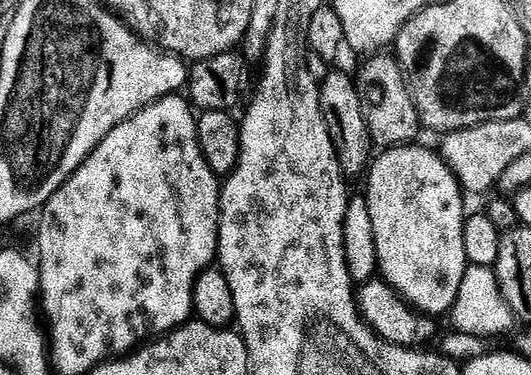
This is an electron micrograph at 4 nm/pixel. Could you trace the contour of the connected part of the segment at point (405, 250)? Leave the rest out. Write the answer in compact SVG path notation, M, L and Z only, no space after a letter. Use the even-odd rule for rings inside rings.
M420 143L403 144L400 148L387 148L380 153L381 157L374 159L367 169L369 176L369 192L367 199L369 201L369 213L371 214L371 226L375 226L375 250L377 251L377 266L379 269L380 279L396 290L397 295L405 301L411 308L417 309L418 312L434 318L441 318L441 315L452 313L453 303L459 294L459 286L463 286L463 274L466 268L470 267L467 258L467 250L463 250L463 226L467 209L465 209L466 197L463 195L461 183L458 182L457 176L449 169L448 164L441 159L436 151L429 148L420 148Z

